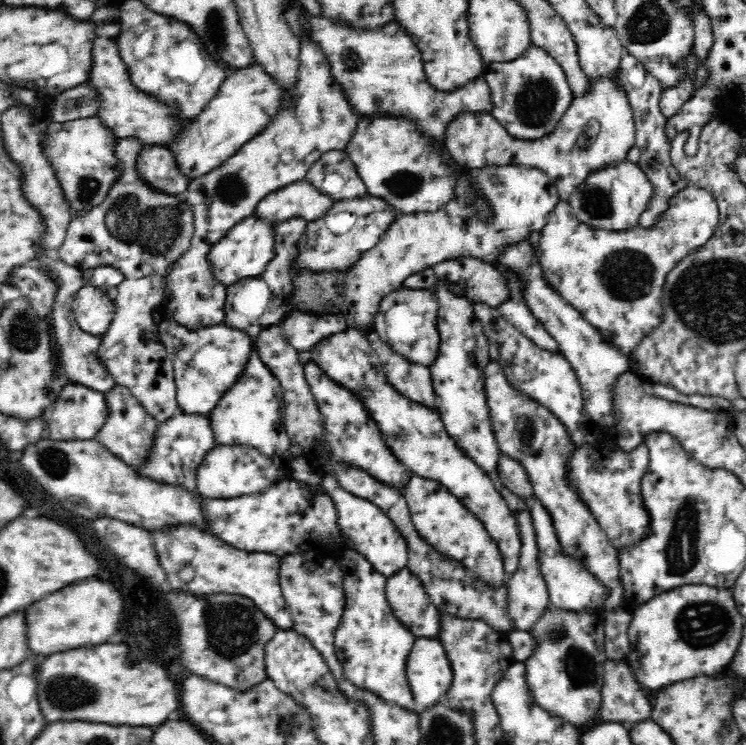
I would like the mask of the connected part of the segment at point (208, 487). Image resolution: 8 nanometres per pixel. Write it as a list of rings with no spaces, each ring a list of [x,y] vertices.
[[[218,444],[216,448],[210,450],[198,467],[195,491],[203,498],[236,498],[236,496],[244,496],[244,494],[252,494],[252,492],[264,490],[278,479],[288,479],[289,475],[287,470],[276,468],[267,456],[264,456],[258,449],[250,445]]]

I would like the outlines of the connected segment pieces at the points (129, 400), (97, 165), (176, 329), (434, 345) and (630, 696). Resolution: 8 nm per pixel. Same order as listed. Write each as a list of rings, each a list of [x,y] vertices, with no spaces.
[[[117,384],[105,395],[108,399],[108,407],[110,407],[110,416],[96,439],[131,467],[138,469],[146,466],[152,456],[154,438],[156,438],[160,422],[146,411],[144,405],[126,387]]]
[[[100,115],[61,123],[53,121],[46,125],[44,150],[56,169],[58,181],[72,205],[73,212],[98,206],[124,174],[124,165],[116,155],[116,142],[120,139]]]
[[[170,319],[162,320],[158,327],[162,343],[166,345],[173,363],[180,412],[208,414],[242,376],[251,354],[255,351],[255,339],[244,329],[228,325],[226,322],[192,329]]]
[[[394,290],[382,298],[375,314],[375,329],[389,347],[406,361],[432,367],[440,355],[440,337],[437,329],[439,302],[433,290]]]
[[[606,659],[603,704],[593,726],[601,722],[640,722],[651,719],[653,702],[648,691],[634,678],[630,667],[621,661]]]

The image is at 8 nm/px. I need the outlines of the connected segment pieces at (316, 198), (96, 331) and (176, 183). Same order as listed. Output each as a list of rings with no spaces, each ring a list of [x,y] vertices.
[[[296,181],[268,194],[254,215],[278,224],[289,218],[301,218],[307,224],[319,221],[332,208],[335,200],[314,188],[308,181]]]
[[[84,286],[71,302],[71,313],[83,332],[103,337],[115,318],[115,304],[106,289]]]
[[[150,145],[142,150],[138,171],[150,185],[173,195],[186,194],[191,181],[182,171],[174,151],[163,145]]]

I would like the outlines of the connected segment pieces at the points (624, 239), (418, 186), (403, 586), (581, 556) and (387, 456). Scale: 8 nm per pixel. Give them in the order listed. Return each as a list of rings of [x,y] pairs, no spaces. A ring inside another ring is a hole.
[[[686,187],[672,197],[670,208],[660,216],[658,225],[652,228],[638,226],[626,231],[594,230],[576,218],[568,202],[564,201],[559,201],[548,220],[539,232],[541,238],[537,248],[543,280],[566,304],[577,310],[583,320],[603,333],[614,333],[616,340],[613,346],[630,355],[646,336],[650,336],[664,322],[662,297],[668,273],[714,237],[718,228],[719,208],[710,191],[702,187]]]
[[[374,113],[362,116],[352,140],[344,151],[355,164],[367,192],[378,198],[386,199],[400,215],[435,211],[444,206],[454,198],[458,182],[467,170],[465,166],[454,160],[442,139],[434,139],[434,137],[426,135],[424,129],[418,125],[418,121],[410,119],[406,115]]]
[[[403,566],[386,580],[385,595],[394,615],[417,637],[436,638],[442,628],[442,614],[418,575]]]
[[[491,359],[490,362],[487,362],[483,373],[492,427],[494,427],[501,452],[518,460],[526,469],[534,489],[534,496],[549,511],[562,547],[566,553],[570,553],[578,561],[582,561],[586,565],[586,569],[594,574],[598,581],[602,582],[609,590],[604,608],[615,607],[622,602],[623,598],[619,551],[616,551],[610,544],[606,533],[603,532],[596,517],[594,517],[594,513],[582,499],[580,491],[570,481],[568,462],[577,450],[570,431],[542,403],[518,387],[514,387],[508,381],[506,371],[498,360]]]
[[[308,356],[303,371],[310,390],[318,401],[320,414],[326,425],[326,445],[330,447],[334,459],[362,467],[370,475],[374,475],[374,478],[402,489],[413,472],[386,445],[380,425],[370,415],[364,401],[353,390],[330,378],[330,375],[327,375],[322,367]]]

